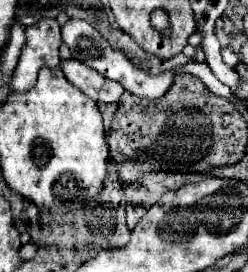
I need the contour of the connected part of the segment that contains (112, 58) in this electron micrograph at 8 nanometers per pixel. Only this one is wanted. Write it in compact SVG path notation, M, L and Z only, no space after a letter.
M70 19L70 21L62 27L62 41L70 47L74 59L78 59L78 61L82 61L84 65L88 65L88 67L100 71L100 73L102 73L104 77L108 77L108 79L120 81L120 83L124 85L126 91L136 93L138 97L158 99L158 97L162 97L162 95L168 91L168 87L172 85L172 79L174 79L174 73L172 73L172 71L170 71L170 73L156 75L156 77L144 73L142 69L134 67L134 65L130 63L130 59L128 59L122 51L112 49L112 47L108 45L108 41L106 41L106 39L104 39L104 37L88 23L88 21L82 21L82 19Z

